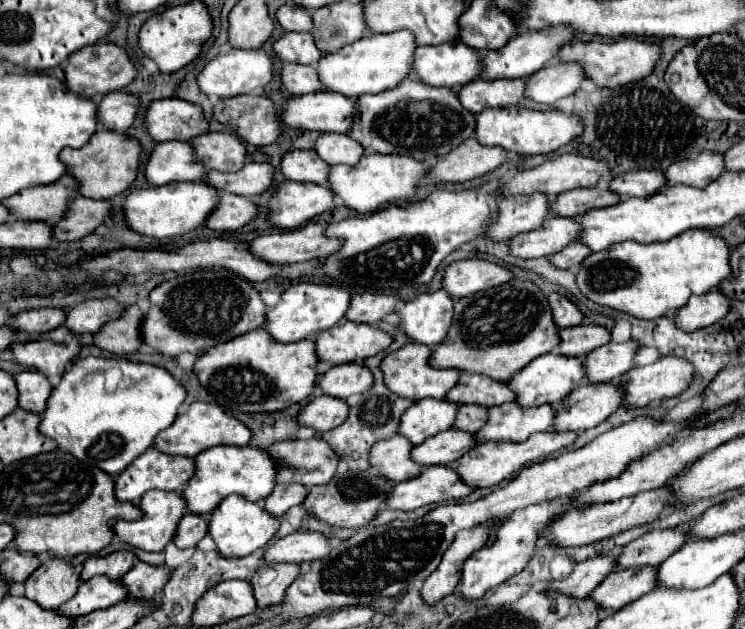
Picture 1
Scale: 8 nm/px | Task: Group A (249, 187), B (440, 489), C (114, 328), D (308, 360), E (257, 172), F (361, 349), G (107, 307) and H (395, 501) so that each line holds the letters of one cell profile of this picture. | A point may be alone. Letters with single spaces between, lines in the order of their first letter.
A E
B H
C
D
F
G

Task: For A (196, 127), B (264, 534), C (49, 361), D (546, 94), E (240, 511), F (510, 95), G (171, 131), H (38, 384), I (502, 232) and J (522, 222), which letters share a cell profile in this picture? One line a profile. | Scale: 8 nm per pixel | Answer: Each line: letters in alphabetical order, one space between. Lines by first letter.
A G
B E
C
D
F
H
I J

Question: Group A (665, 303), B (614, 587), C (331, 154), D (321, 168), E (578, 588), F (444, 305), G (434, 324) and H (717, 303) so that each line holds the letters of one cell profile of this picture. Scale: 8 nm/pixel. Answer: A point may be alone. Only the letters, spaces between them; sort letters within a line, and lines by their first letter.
A
B
C
D
E
F G
H

